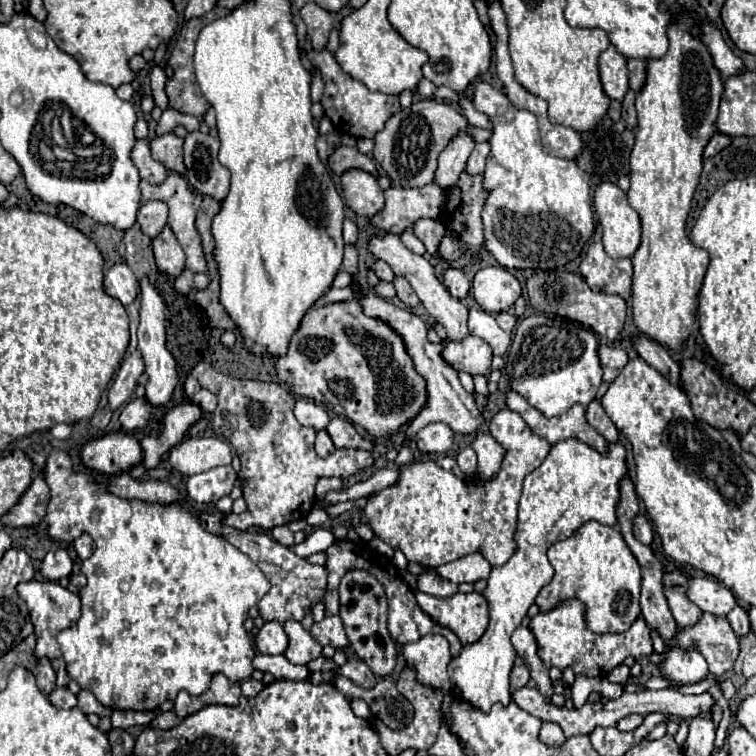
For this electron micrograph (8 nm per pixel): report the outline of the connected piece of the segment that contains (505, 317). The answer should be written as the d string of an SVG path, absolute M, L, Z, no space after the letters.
M500 312L500 314L496 316L496 322L498 322L498 326L500 326L502 330L506 330L506 332L510 334L510 332L514 330L518 318L516 318L514 314L510 314L510 312Z

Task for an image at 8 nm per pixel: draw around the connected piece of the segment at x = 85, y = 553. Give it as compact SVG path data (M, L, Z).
M82 534L82 536L74 542L74 548L76 548L80 560L86 560L86 558L92 554L92 550L94 550L94 542L92 542L92 538L90 538L88 534Z

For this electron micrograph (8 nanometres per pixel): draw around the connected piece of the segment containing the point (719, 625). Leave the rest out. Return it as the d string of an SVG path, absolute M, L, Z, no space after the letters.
M704 612L698 624L678 628L676 642L680 648L698 648L714 676L722 676L738 658L738 636L724 616Z

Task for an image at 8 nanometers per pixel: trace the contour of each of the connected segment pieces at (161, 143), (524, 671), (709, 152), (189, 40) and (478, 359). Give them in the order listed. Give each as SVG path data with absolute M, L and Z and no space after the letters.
M174 132L154 138L150 142L150 148L152 148L152 158L164 164L168 170L178 174L186 172L186 166L182 162L182 140Z
M514 666L512 668L512 674L510 674L510 690L514 692L516 688L522 688L526 686L530 680L530 672L526 666Z
M714 134L712 136L712 140L708 142L708 146L706 146L706 150L704 150L704 156L706 158L710 158L710 156L714 156L714 154L718 154L722 148L726 148L730 144L730 136L726 136L726 134Z
M208 12L200 18L192 18L188 22L182 24L182 30L180 30L180 36L172 48L172 54L170 54L170 68L172 68L172 76L168 78L166 82L166 94L170 98L170 108L174 110L180 110L180 112L186 112L186 114L192 114L194 118L198 118L202 122L202 116L206 114L206 110L210 108L210 102L202 96L200 88L198 88L198 82L196 82L196 76L194 76L194 64L192 64L192 56L194 56L194 44L196 44L196 38L198 38L198 32L210 24L214 20L214 12Z
M468 336L462 342L448 342L442 356L456 370L464 370L472 376L490 376L492 348L478 336Z

